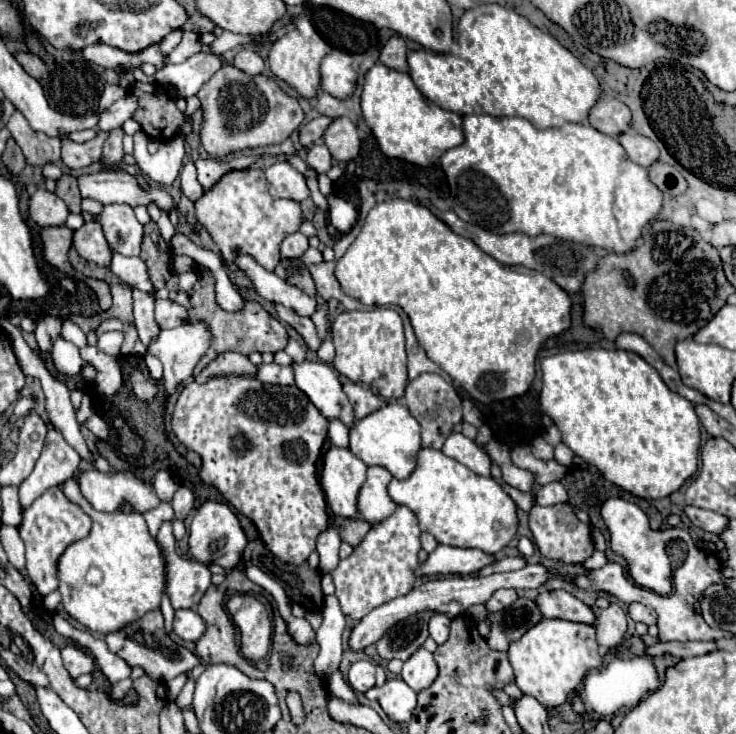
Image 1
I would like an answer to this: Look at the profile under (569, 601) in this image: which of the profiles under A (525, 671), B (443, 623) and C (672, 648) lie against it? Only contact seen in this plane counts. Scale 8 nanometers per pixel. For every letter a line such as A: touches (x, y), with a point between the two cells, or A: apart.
A: touches (569, 620)
B: apart
C: apart

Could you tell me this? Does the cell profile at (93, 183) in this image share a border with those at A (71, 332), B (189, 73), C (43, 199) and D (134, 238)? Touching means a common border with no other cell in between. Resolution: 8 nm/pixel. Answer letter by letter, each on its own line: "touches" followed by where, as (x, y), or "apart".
A: apart
B: apart
C: apart
D: touches (120, 203)

